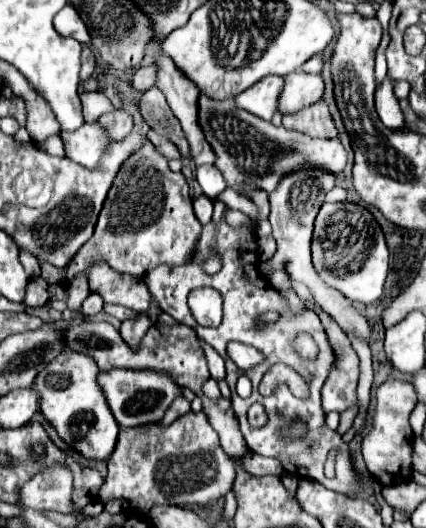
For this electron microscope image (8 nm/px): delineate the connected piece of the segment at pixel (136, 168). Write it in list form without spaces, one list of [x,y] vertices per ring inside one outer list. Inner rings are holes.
[[[144,139],[142,147],[122,163],[106,203],[98,215],[94,235],[84,243],[84,247],[74,255],[66,267],[54,267],[42,263],[42,277],[52,283],[70,283],[76,275],[84,273],[88,277],[94,263],[104,261],[118,273],[128,273],[132,277],[144,277],[146,271],[158,267],[158,263],[186,263],[190,261],[190,251],[202,233],[202,225],[192,211],[190,187],[182,173],[168,169],[168,159],[154,151],[154,145]]]

